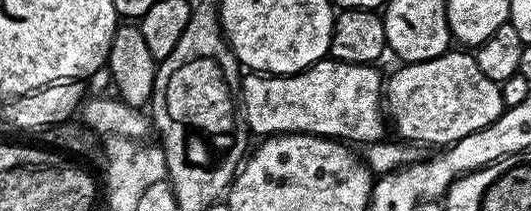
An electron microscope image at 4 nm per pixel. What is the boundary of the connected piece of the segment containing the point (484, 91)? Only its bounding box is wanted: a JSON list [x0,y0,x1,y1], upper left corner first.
[383,48,506,148]

